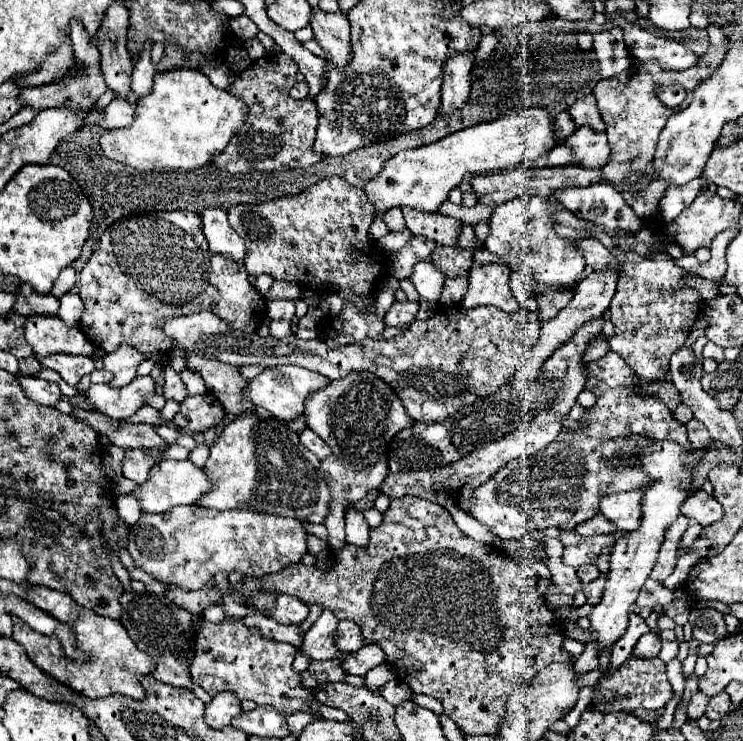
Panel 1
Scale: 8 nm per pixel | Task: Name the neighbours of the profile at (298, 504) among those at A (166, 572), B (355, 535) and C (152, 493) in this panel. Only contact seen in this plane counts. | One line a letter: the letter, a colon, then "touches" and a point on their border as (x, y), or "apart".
A: touches (249, 507)
B: apart
C: touches (210, 485)

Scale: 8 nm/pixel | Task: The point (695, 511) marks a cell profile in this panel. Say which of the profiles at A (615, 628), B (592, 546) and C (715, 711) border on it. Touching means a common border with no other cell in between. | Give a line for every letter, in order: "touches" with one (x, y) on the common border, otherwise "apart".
A: touches (682, 504)
B: apart
C: apart

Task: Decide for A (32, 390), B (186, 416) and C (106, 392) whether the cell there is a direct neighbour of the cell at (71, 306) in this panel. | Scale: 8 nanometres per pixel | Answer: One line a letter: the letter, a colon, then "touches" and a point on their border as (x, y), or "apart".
A: apart
B: apart
C: apart

